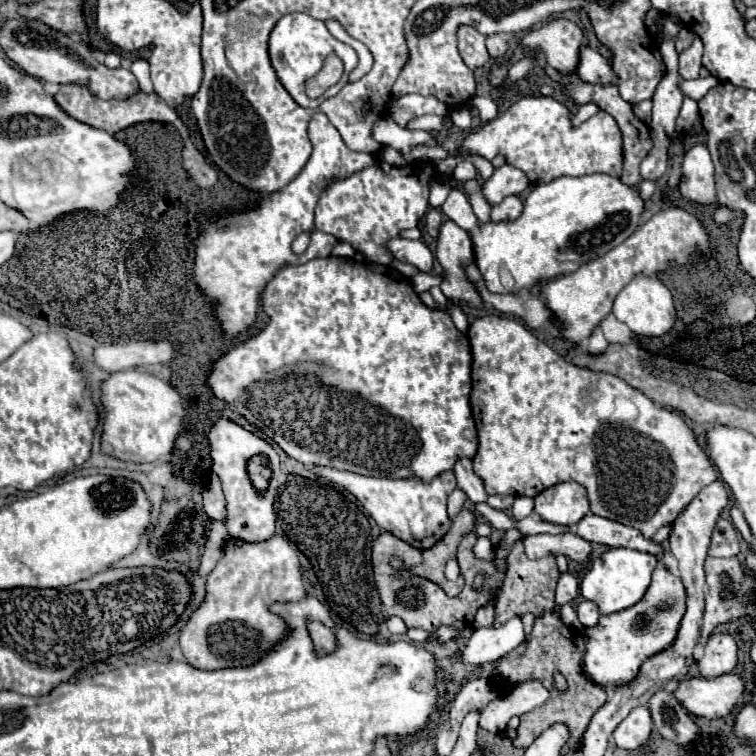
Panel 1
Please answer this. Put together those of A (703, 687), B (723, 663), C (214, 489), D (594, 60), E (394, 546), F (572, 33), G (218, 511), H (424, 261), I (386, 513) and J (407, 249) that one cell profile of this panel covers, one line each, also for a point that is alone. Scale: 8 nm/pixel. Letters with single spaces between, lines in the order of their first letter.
A
B
C G
D
E
F
H J
I

